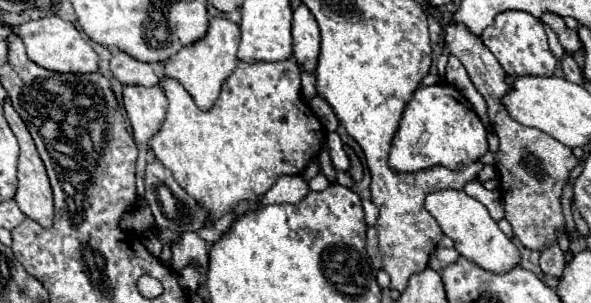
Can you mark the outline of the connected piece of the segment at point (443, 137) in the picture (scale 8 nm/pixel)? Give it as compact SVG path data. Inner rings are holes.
M434 84L418 88L408 102L392 142L390 166L398 172L414 172L436 164L460 170L484 156L486 150L486 130L468 98L450 84Z

